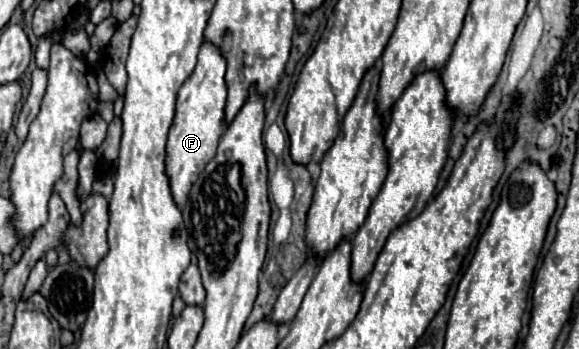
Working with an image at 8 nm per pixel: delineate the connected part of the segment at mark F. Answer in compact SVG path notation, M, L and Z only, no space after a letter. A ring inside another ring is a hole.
M204 43L198 53L198 65L176 95L176 115L166 143L166 177L170 181L172 199L182 207L188 199L192 183L200 177L208 161L216 155L218 141L226 131L224 125L226 85L224 85L224 57L214 45Z

